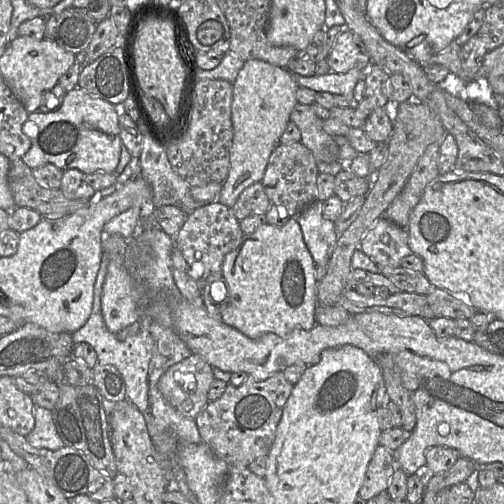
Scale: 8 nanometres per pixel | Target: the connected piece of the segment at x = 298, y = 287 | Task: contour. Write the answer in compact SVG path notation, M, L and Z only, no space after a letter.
M296 217L281 226L263 224L251 234L244 234L240 244L224 257L221 266L223 281L227 284L227 298L218 303L221 321L256 339L266 333L286 336L295 329L310 330L316 324L317 284L315 261L304 241L303 232Z

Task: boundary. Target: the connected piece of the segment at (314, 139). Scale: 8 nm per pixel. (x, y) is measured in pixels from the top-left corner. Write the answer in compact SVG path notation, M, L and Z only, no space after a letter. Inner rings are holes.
M297 103L290 114L290 120L301 131L300 142L312 152L317 161L326 163L339 161L339 147L334 138L323 130L323 120L315 114L312 105Z

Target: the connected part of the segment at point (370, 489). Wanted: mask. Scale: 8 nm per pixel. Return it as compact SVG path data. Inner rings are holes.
M378 444L369 460L358 495L368 501L386 491L396 468L394 453Z

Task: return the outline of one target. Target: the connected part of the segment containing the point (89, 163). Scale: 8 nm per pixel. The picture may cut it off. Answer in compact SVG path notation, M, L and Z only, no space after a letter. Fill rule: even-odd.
M77 86L66 92L56 109L49 110L30 113L23 126L24 134L31 138L31 147L22 157L26 165L35 169L52 164L63 171L76 168L84 174L114 173L123 144L115 105Z

